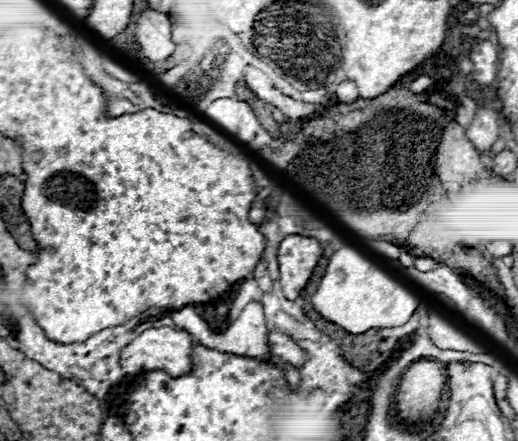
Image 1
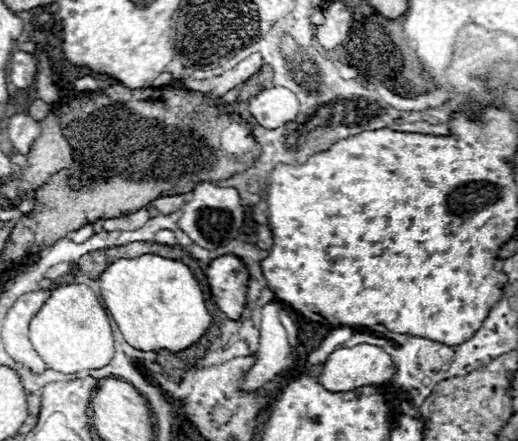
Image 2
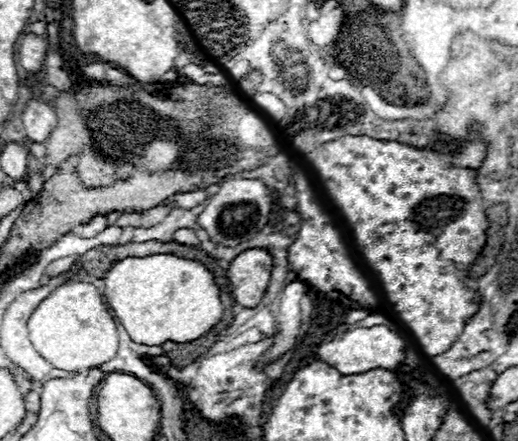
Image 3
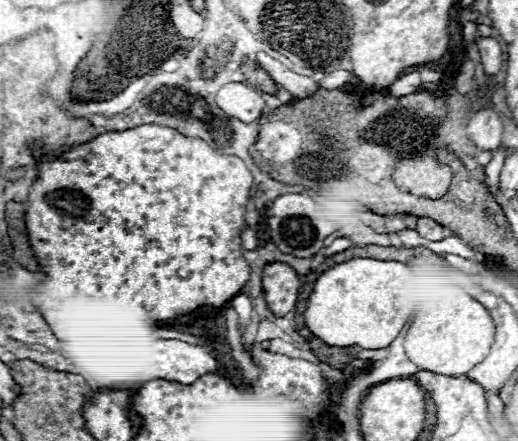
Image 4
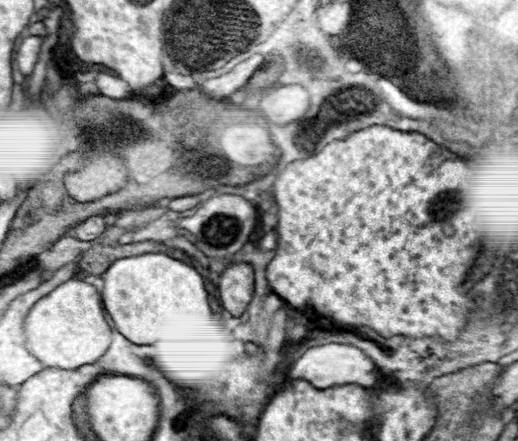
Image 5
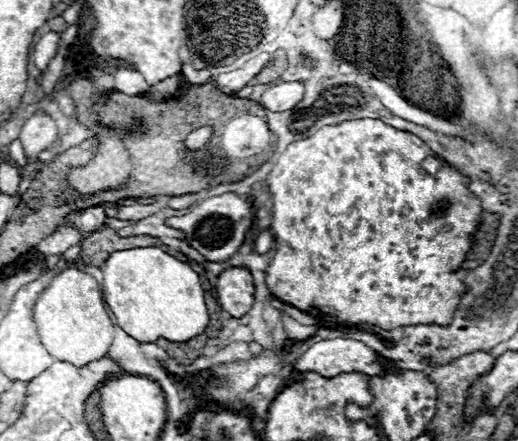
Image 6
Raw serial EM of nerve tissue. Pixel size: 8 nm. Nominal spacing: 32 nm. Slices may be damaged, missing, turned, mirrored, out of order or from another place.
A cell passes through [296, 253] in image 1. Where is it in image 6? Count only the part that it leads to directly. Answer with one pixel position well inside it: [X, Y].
[237, 288]

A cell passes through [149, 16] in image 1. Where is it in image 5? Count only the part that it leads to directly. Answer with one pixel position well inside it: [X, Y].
[333, 19]

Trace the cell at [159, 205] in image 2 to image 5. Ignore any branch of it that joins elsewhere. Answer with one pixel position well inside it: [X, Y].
[186, 203]

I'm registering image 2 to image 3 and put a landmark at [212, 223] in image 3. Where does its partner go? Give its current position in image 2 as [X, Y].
[190, 226]

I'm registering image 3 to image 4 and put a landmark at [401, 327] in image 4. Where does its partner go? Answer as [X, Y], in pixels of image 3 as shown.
[122, 323]

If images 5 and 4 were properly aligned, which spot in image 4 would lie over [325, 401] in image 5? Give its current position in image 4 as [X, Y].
[183, 395]

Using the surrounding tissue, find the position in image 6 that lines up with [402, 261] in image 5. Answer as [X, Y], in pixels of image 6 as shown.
[401, 255]

